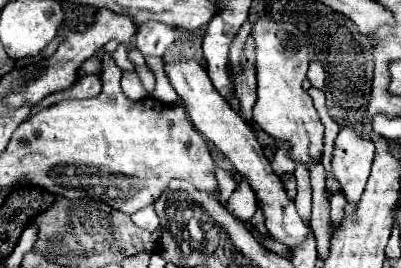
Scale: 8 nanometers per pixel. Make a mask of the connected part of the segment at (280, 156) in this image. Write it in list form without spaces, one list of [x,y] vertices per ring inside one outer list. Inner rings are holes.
[[[277,142],[275,144],[277,152],[275,152],[275,160],[273,160],[273,170],[275,174],[291,174],[295,170],[295,162],[293,158],[289,156],[289,150],[287,150],[287,142]]]

